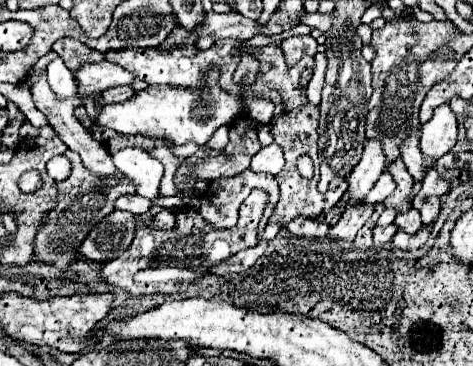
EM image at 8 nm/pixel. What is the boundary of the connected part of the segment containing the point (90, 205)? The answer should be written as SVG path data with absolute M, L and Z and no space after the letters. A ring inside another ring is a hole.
M68 149L65 155L72 164L70 177L56 183L56 189L58 189L56 203L58 205L46 215L46 219L34 239L34 257L40 263L58 267L60 271L66 271L78 259L82 241L86 239L86 235L92 231L94 225L98 225L106 215L110 215L114 211L114 201L120 195L134 193L134 185L126 177L118 177L118 179L98 177L98 175L86 171L80 155L76 152Z

